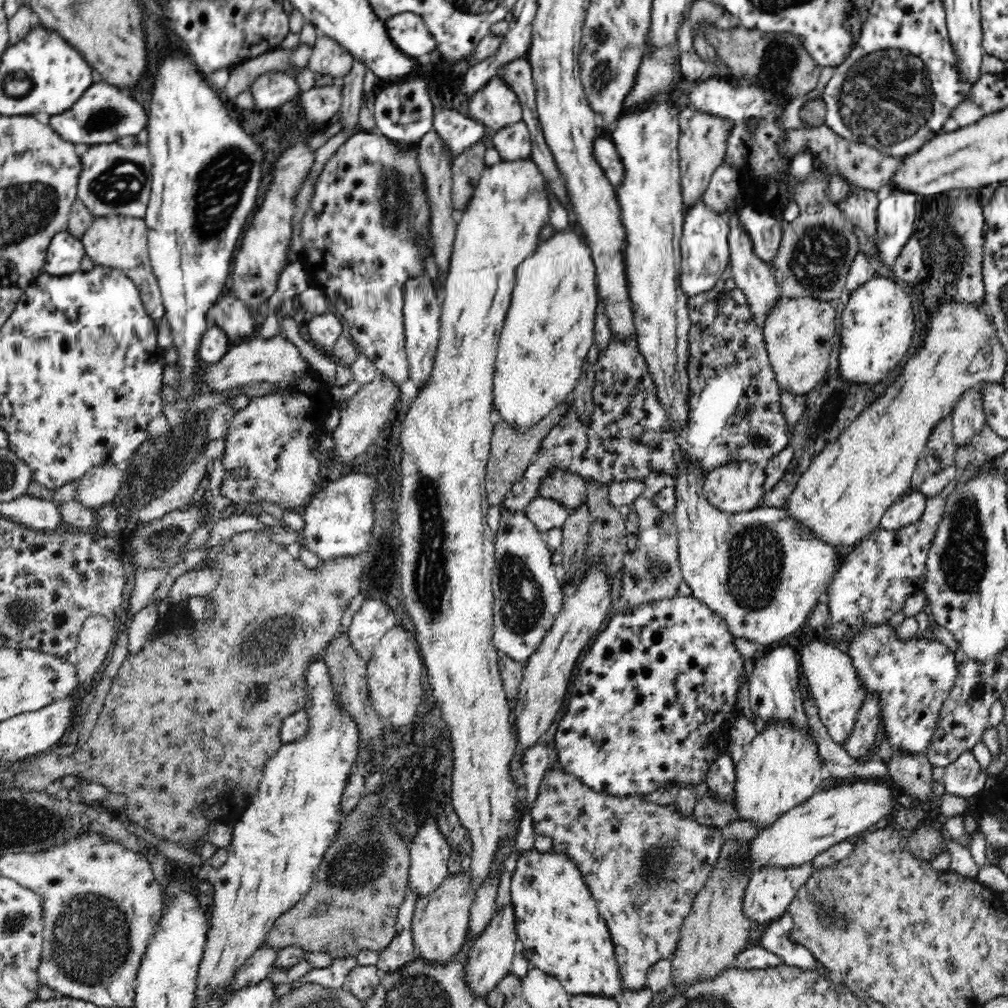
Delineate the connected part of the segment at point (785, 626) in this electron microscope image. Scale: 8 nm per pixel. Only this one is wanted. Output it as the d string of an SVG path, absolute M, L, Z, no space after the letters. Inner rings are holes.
M682 455L679 459L674 458L673 461L677 461L677 467L673 476L670 476L670 483L675 490L675 507L672 510L672 517L674 519L675 531L677 532L677 545L679 548L679 561L680 568L684 576L684 581L688 583L692 589L692 596L699 598L704 605L710 606L711 610L714 610L715 614L720 614L728 623L728 631L733 634L735 638L746 637L758 643L760 645L759 651L772 646L778 646L788 640L793 640L799 631L803 628L804 624L807 624L807 617L810 616L815 607L821 605L820 601L823 601L827 587L834 579L834 576L838 573L839 563L843 559L843 551L836 548L832 543L824 541L822 535L818 535L812 527L804 525L802 521L798 521L786 506L774 507L768 505L760 505L756 509L747 511L738 511L735 513L727 513L721 511L720 508L714 506L714 503L710 502L710 499L704 495L704 482L706 482L706 476L709 473L702 467L702 459L690 459L688 455Z

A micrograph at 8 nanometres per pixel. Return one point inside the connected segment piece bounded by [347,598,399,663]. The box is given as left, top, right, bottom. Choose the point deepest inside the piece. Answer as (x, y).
(375, 618)

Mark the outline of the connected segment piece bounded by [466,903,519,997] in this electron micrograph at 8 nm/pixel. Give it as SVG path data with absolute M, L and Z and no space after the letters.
M512 903L504 904L497 910L494 918L489 922L482 936L474 942L470 954L468 954L468 964L466 964L466 975L470 987L484 997L492 990L493 986L505 977L511 968L512 958L516 952L516 942L518 942L518 933L516 933L516 921L514 916L514 907Z

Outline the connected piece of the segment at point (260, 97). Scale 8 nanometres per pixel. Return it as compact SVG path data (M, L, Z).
M282 72L260 74L254 78L250 91L258 110L284 108L293 103L301 94L300 84L293 75Z

